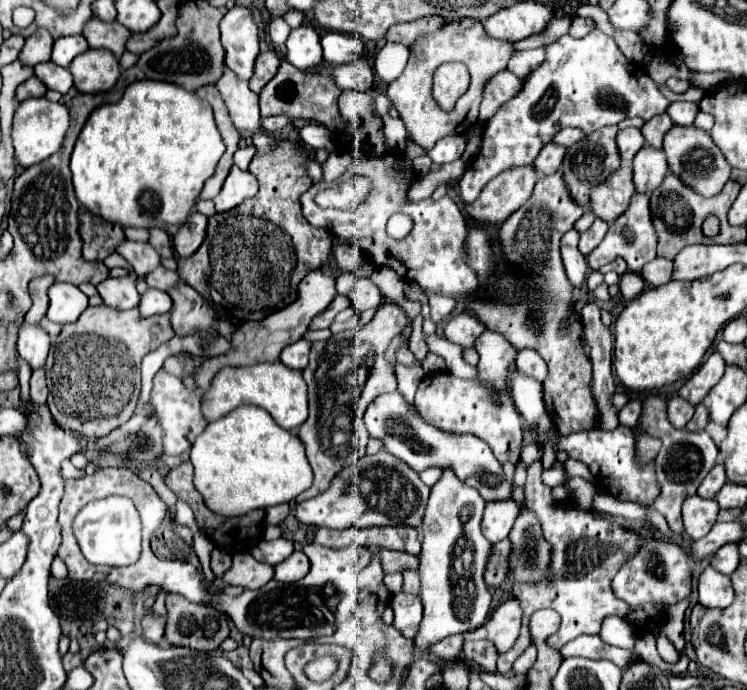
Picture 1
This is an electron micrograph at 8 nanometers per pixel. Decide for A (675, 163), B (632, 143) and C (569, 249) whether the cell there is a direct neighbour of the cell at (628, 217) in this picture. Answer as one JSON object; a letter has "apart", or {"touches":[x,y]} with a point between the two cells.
{"A":"apart","B":"apart","C":{"touches":[587,263]}}

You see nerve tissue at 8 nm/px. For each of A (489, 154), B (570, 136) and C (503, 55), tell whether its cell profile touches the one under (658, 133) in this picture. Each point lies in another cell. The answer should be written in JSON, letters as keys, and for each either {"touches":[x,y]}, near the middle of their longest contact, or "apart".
{"A":{"touches":[655,115]},"B":"apart","C":"apart"}

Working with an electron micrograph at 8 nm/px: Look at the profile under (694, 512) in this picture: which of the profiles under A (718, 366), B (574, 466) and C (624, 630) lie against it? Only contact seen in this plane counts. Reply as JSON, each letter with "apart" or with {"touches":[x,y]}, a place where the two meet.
{"A":"apart","B":"apart","C":"apart"}

